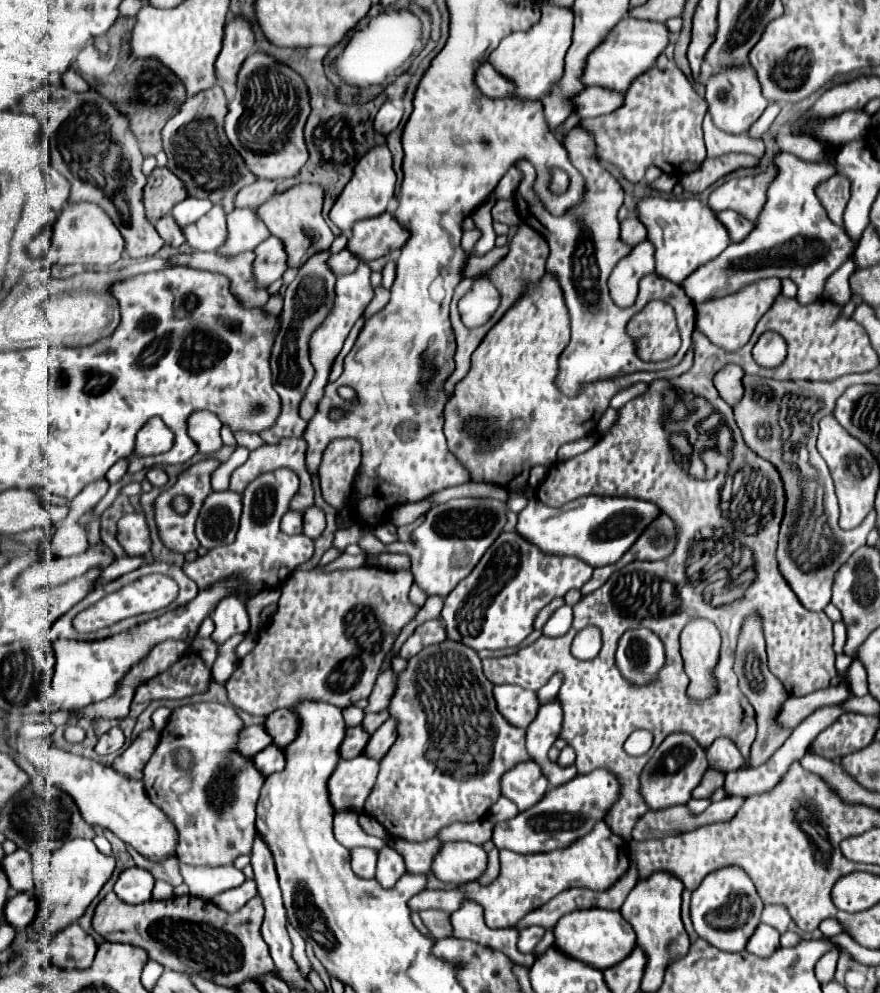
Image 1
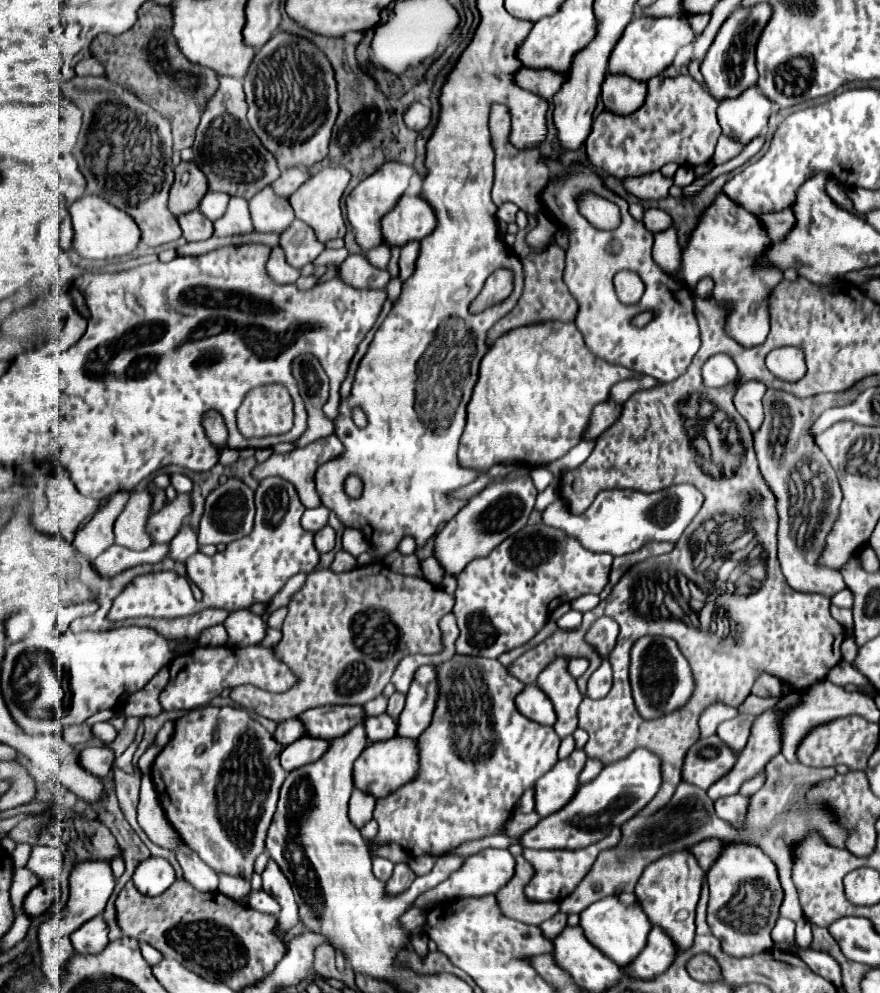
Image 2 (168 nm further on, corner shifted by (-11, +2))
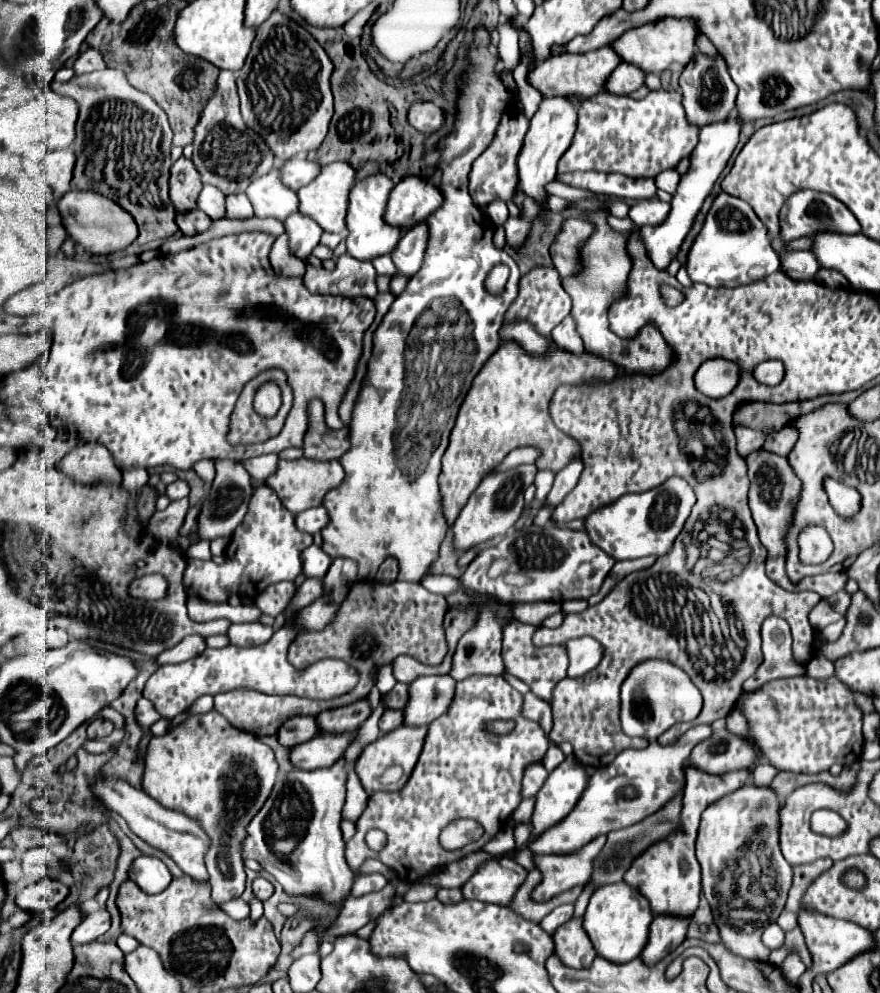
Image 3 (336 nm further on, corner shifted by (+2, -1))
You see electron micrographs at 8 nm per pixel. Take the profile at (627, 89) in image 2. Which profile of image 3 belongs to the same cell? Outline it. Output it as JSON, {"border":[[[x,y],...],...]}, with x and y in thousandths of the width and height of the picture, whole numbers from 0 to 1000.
{"border":[[[703,63],[694,80],[690,80],[690,84],[685,86],[685,92],[697,94],[697,96],[717,96],[731,86],[731,80],[733,80],[733,74],[728,69],[715,63]]]}

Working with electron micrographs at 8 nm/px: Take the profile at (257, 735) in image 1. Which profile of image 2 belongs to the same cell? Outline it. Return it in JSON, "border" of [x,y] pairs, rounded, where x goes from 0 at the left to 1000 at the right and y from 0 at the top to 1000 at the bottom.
{"border":[[[332,723],[332,725],[323,725],[323,729],[316,729],[316,733],[311,737],[311,743],[320,751],[327,751],[327,749],[332,749],[334,745],[339,745],[345,739],[348,739],[348,733],[345,733],[343,725],[341,723]]]}

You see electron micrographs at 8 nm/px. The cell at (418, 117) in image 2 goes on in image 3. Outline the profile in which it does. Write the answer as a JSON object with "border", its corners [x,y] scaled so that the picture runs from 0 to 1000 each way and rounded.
{"border":[[[469,104],[465,108],[463,122],[474,132],[488,136],[503,126],[503,112],[494,104]]]}

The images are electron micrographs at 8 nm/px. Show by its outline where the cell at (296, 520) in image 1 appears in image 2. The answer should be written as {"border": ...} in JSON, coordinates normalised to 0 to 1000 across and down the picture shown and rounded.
{"border":[[[370,510],[348,514],[343,520],[343,530],[352,536],[361,536],[373,528],[373,518],[375,518],[375,514]]]}

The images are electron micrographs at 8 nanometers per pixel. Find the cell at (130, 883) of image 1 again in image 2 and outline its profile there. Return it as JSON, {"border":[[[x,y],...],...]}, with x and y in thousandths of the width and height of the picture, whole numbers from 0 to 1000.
{"border":[[[170,862],[157,870],[150,886],[155,894],[159,894],[159,898],[168,902],[180,902],[182,898],[189,898],[198,890],[200,880],[189,864]]]}

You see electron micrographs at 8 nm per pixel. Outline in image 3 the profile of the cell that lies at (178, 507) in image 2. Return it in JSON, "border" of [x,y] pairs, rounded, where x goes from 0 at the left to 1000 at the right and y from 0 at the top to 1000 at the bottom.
{"border":[[[208,501],[203,505],[194,505],[188,515],[176,515],[167,527],[169,537],[185,549],[197,547],[203,541],[203,531],[208,529],[213,513],[215,505],[213,501]]]}

